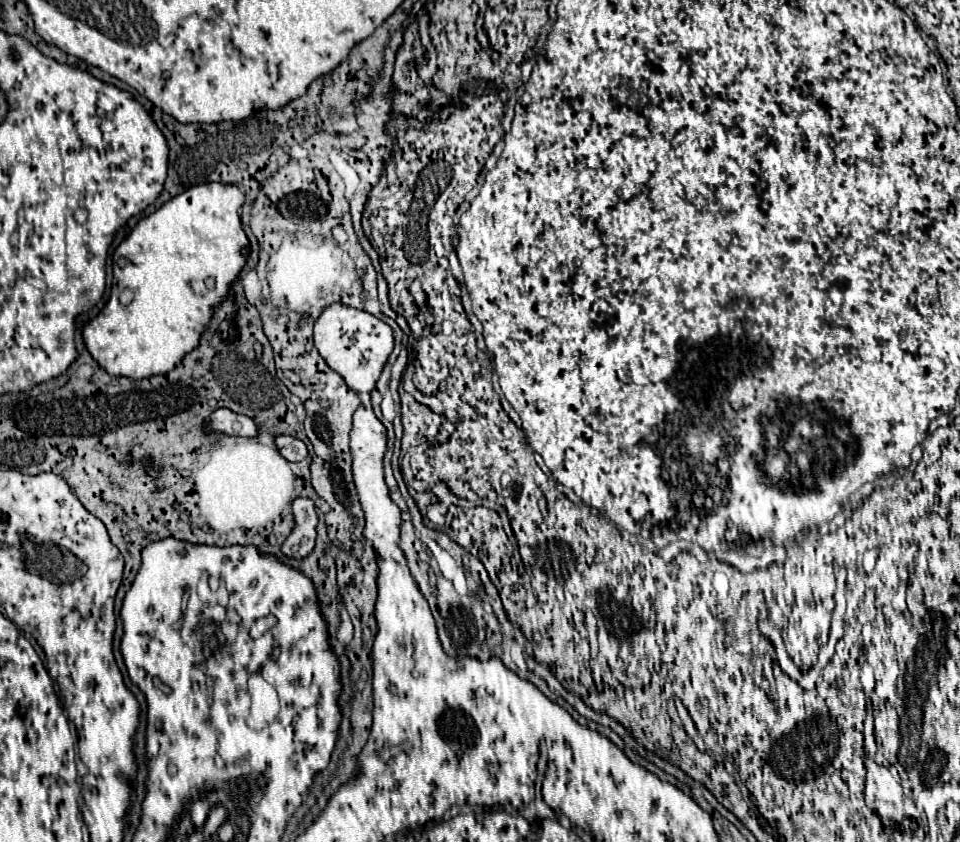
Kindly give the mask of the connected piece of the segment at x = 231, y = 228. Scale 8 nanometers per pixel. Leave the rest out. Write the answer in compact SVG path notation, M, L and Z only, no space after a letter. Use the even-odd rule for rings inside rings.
M195 185L183 195L167 201L155 213L143 217L117 245L113 261L127 261L123 269L125 275L121 275L121 279L113 283L111 299L107 301L103 311L99 311L93 321L83 325L85 347L101 369L105 369L109 375L143 379L171 371L177 363L181 363L183 355L197 347L199 331L207 327L207 319L211 319L213 307L219 305L219 299L223 299L223 295L227 295L231 283L247 261L249 241L241 229L241 219L237 215L241 205L243 191L235 185ZM125 289L133 291L133 301L127 305L119 301L119 295Z

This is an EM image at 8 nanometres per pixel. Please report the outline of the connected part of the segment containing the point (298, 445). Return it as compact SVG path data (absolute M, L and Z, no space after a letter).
M275 435L275 445L279 449L279 453L283 455L283 459L287 461L303 461L307 457L307 447L303 441L291 437L291 435Z

